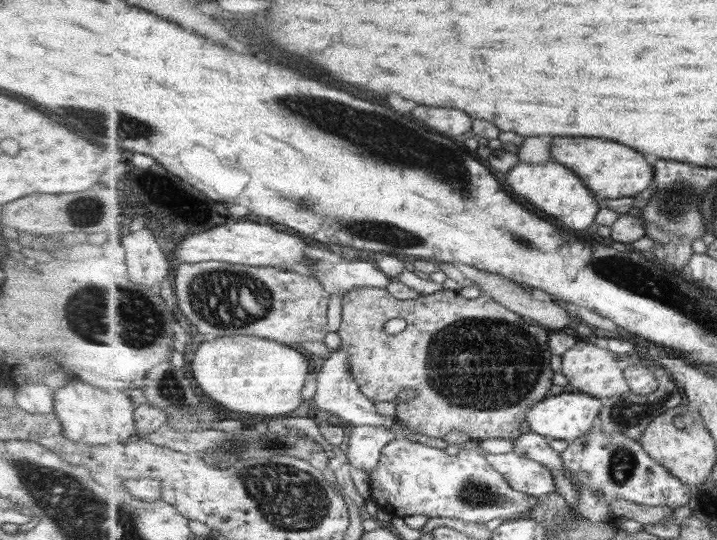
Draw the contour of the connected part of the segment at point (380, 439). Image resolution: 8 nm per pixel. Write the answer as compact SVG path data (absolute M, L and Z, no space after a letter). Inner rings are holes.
M354 427L346 453L349 463L371 474L379 466L383 449L397 438L398 434L389 427Z

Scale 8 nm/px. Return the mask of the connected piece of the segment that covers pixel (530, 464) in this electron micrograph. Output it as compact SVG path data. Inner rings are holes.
M515 451L507 454L487 454L486 459L519 492L537 498L558 492L552 470L536 460L522 457Z

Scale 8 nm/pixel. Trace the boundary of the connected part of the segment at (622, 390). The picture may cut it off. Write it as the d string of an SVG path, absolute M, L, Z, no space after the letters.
M593 338L579 339L578 343L561 358L562 374L567 378L568 384L578 391L600 399L629 393L630 385L625 379L624 369L620 366L617 355L603 343Z

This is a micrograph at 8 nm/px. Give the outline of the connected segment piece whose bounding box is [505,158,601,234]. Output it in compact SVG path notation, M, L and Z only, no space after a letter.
M555 158L547 164L527 164L520 161L505 175L505 182L513 194L557 220L563 229L577 234L586 234L587 228L596 222L597 213L601 210L597 196L589 190L585 181Z

